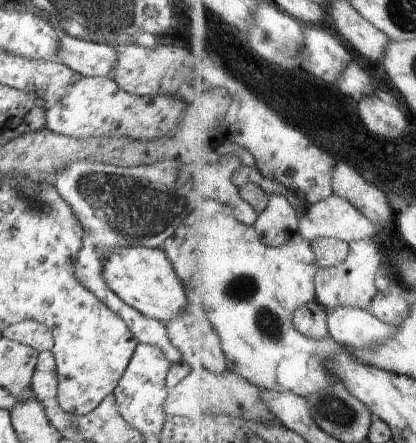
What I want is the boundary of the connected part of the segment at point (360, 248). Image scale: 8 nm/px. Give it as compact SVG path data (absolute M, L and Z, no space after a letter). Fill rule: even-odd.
M370 239L357 240L350 244L350 256L341 265L322 267L318 273L318 299L331 310L343 306L361 306L370 308L379 295L381 287L377 285L379 271L383 267L382 251Z

